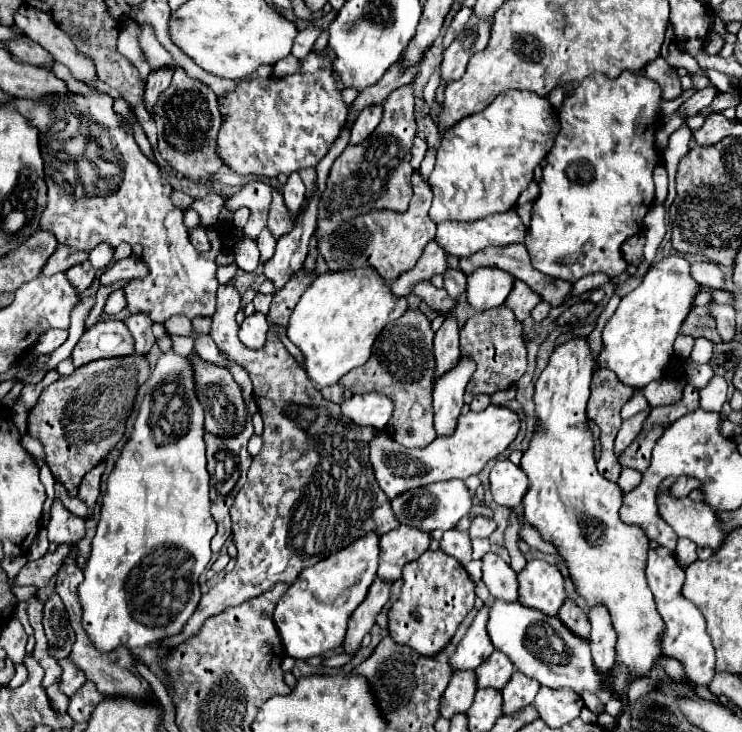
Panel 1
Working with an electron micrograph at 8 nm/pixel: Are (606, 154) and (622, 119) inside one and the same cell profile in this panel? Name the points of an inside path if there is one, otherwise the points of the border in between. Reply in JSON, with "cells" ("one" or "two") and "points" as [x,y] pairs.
{"cells":"one","points":[[607,158],[619,158]]}

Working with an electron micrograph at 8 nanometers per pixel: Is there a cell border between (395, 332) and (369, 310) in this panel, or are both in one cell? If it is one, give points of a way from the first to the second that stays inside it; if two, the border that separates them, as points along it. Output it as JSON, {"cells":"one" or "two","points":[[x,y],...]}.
{"cells":"two","points":[[354,369],[362,367],[371,358],[373,345],[381,331],[389,323],[394,323],[397,319],[400,319],[405,314],[405,311],[410,309]]}

